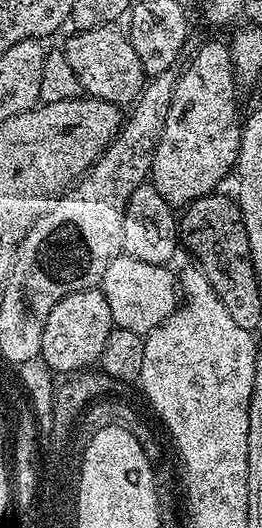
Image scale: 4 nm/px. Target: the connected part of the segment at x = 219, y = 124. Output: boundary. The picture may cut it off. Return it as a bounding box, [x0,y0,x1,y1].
[148,41,242,208]

